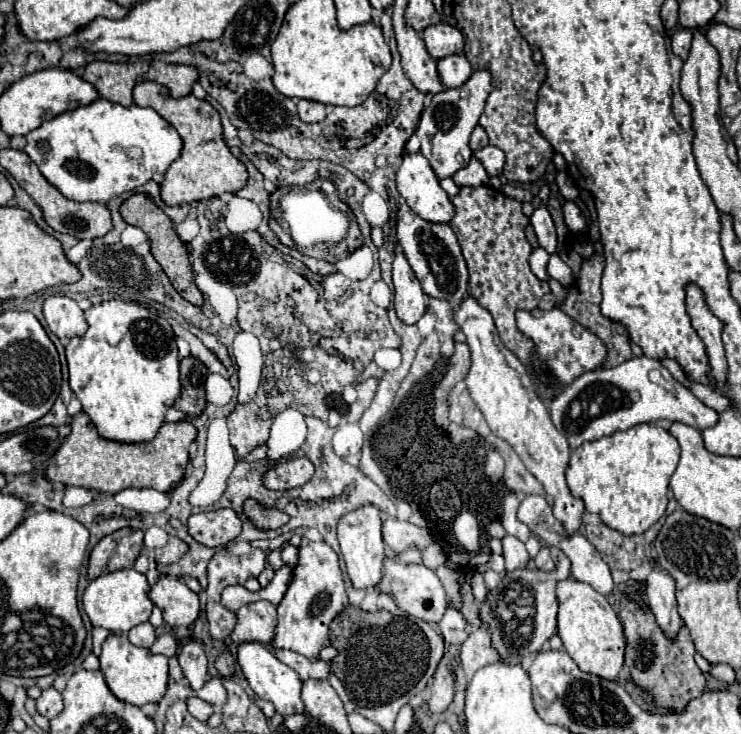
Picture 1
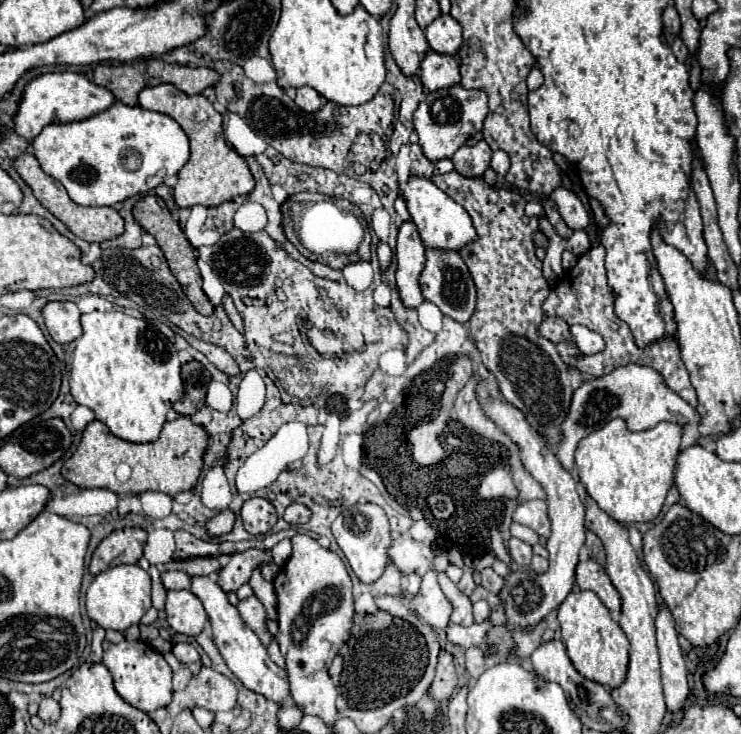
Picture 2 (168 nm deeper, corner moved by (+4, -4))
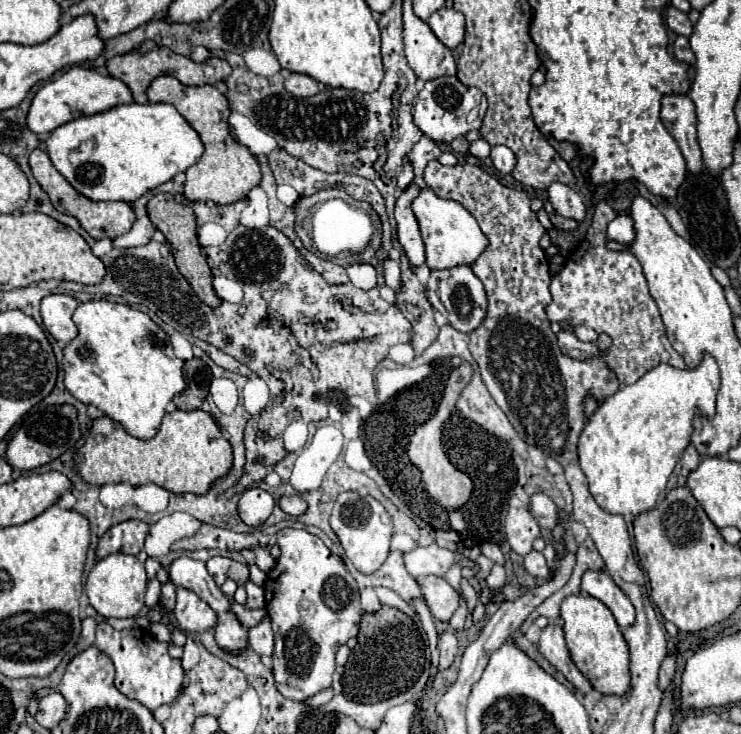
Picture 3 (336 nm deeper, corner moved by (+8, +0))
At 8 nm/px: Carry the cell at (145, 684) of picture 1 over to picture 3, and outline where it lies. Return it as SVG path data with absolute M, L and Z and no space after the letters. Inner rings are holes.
M98 623L94 645L112 659L116 667L116 689L128 699L134 699L154 711L162 703L172 703L178 697L184 669L180 667L178 659L172 659L168 655L168 645L152 639L148 631L114 631L108 623Z

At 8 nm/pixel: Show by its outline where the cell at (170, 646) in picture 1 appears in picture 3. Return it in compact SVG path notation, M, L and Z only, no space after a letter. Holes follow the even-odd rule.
M152 623L152 625L150 625L150 631L152 631L152 635L154 635L158 641L170 643L170 631L168 631L166 623Z

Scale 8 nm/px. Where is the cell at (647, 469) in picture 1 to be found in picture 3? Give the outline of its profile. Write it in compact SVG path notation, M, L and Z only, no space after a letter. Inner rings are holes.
M704 355L702 363L696 369L680 371L662 363L660 367L654 367L652 371L648 371L634 385L620 387L618 393L604 399L596 415L592 415L592 419L582 429L582 435L578 441L580 467L590 483L592 497L604 511L616 513L616 515L630 515L630 513L640 515L650 511L656 505L676 461L680 459L680 455L690 443L694 415L696 413L704 417L714 415L718 387L720 387L718 365L710 355Z

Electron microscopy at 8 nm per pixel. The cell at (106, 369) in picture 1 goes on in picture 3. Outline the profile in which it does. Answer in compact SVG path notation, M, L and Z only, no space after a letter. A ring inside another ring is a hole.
M94 299L80 303L74 311L74 323L78 327L78 335L64 347L62 359L66 389L84 405L98 407L106 417L120 423L132 437L152 439L166 415L166 405L186 387L182 377L182 359L174 355L170 337L142 311L112 301Z

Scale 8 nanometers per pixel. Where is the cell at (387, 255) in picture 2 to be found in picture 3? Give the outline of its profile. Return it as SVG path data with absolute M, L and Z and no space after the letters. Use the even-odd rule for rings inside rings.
M384 259L384 281L388 287L398 289L400 287L400 267L394 259Z

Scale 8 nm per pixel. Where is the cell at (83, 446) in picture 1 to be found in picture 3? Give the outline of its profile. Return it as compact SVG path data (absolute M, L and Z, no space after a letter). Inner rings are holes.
M176 409L174 413L164 415L160 431L156 433L156 437L152 437L148 441L132 437L116 421L112 421L108 417L100 417L92 423L90 435L88 435L86 443L78 449L76 465L74 465L74 469L80 473L80 477L86 483L92 483L92 485L130 483L134 487L140 487L140 485L154 483L154 485L160 485L166 491L176 493L176 495L182 495L182 493L202 495L202 493L206 493L210 489L210 483L216 481L218 477L226 475L230 467L232 467L232 447L230 447L230 443L222 437L214 417L200 411L200 409L196 409L196 411Z

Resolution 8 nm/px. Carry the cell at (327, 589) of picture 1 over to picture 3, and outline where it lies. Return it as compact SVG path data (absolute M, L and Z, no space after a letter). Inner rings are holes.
M282 529L278 531L278 545L282 549L280 559L274 569L268 573L264 591L266 591L266 611L274 629L274 681L278 691L294 701L306 701L312 695L328 689L334 675L334 655L340 645L350 637L358 635L358 623L362 617L358 585L354 577L346 571L344 561L334 555L320 537L310 535L306 529Z

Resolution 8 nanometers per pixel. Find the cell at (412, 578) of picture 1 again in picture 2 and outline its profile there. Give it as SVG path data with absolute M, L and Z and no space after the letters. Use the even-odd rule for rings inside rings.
M428 571L422 577L420 593L412 601L416 605L416 613L420 619L430 623L434 629L446 629L452 615L452 605L442 593L434 571Z

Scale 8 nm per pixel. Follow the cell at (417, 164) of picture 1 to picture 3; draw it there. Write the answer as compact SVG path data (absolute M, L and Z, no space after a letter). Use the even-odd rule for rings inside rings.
M422 187L418 191L418 197L412 201L412 211L420 225L420 233L426 245L426 265L430 269L472 265L488 245L488 239L480 231L476 219L464 207L458 201L438 197L430 187Z

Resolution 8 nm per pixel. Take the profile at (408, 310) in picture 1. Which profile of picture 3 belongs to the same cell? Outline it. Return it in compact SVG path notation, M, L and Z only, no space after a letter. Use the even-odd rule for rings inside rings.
M410 185L406 191L402 191L400 199L396 201L396 209L394 209L394 217L396 217L396 233L398 233L398 241L412 265L412 271L416 271L420 265L426 263L424 257L424 243L418 231L418 221L410 209L412 199L416 197L418 187Z

